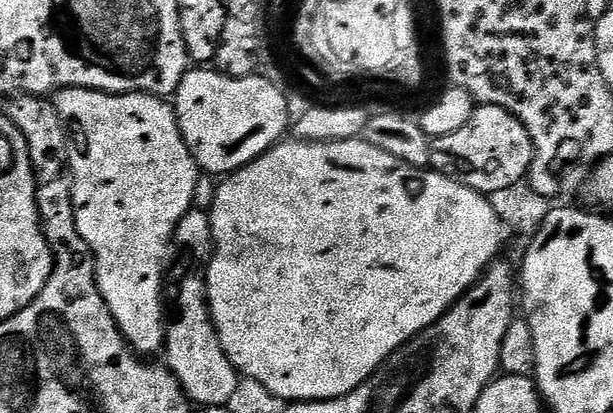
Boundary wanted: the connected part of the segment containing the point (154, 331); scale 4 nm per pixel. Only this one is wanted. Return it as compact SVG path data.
M60 89L52 97L56 111L66 128L66 136L70 143L70 169L74 173L74 222L88 247L94 252L94 278L98 284L100 295L112 315L116 319L118 329L122 332L126 344L139 355L163 352L166 344L167 322L162 321L162 276L166 273L166 260L170 257L174 232L184 219L188 210L195 208L194 196L197 191L197 181L200 170L192 151L184 143L180 135L178 120L174 114L173 104L169 100L153 97L151 93L105 93L95 89Z

